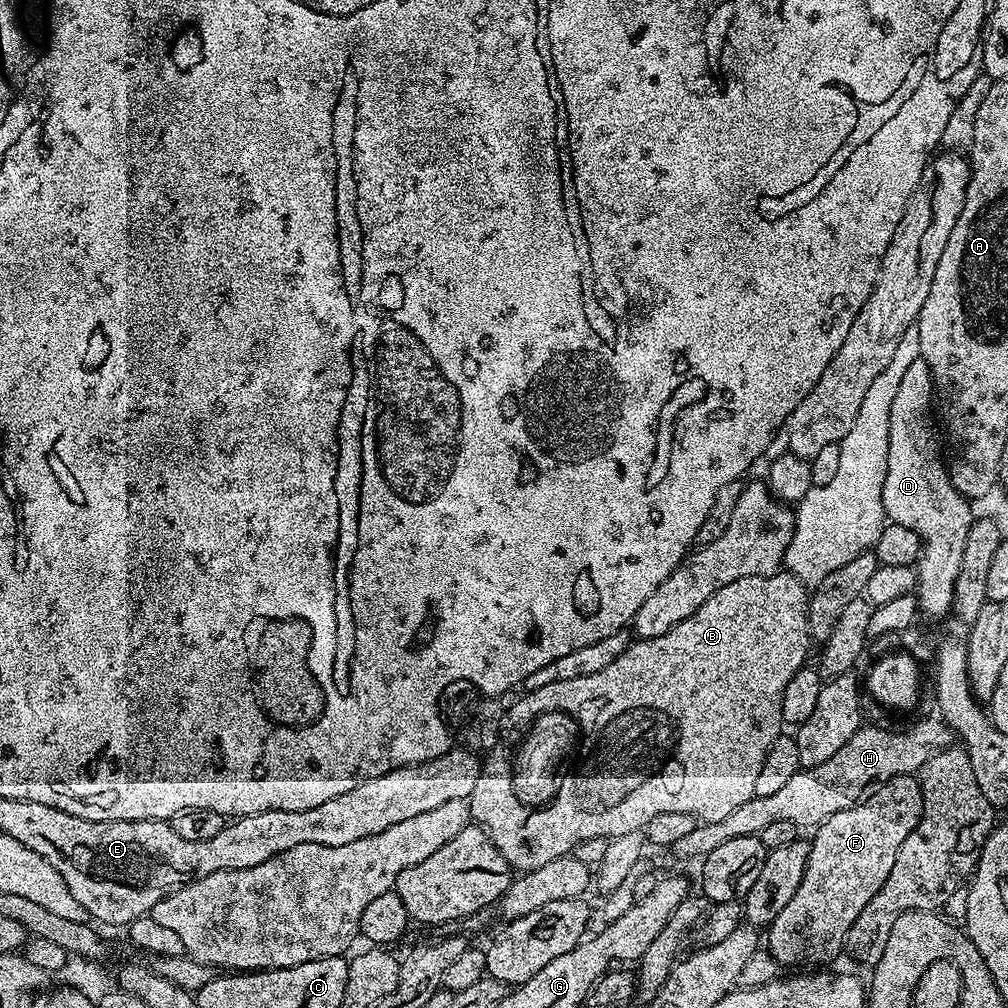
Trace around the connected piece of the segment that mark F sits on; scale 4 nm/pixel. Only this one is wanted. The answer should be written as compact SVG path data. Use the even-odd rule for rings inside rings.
M915 775L896 776L879 785L859 804L846 810L838 810L838 814L830 814L826 822L816 825L810 836L802 882L798 882L794 898L790 898L786 906L782 906L782 914L778 914L778 918L774 918L774 922L766 929L767 951L771 952L781 966L788 964L828 966L836 955L844 952L846 930L854 926L854 918L862 914L862 906L866 906L866 902L870 902L870 898L874 898L878 890L882 890L882 882L886 882L890 875L890 870L894 867L894 858L898 858L902 842L906 842L914 826L918 826L923 809L924 799L919 779Z

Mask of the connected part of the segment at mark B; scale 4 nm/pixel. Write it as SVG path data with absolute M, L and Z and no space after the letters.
M781 570L772 572L769 576L751 576L750 578L738 578L738 582L730 582L730 586L722 586L690 618L678 622L666 634L658 638L649 640L637 639L628 645L628 649L606 670L598 670L598 674L586 674L586 678L570 678L566 682L550 682L547 686L529 688L517 698L514 706L504 716L504 724L524 724L531 725L532 722L547 712L565 712L579 724L578 753L580 752L580 764L576 764L568 773L562 776L563 787L560 788L556 796L544 807L529 808L522 802L516 800L512 789L512 761L513 753L508 752L508 748L503 742L497 743L483 757L480 765L480 777L478 782L474 782L474 790L468 795L468 811L471 819L481 825L488 836L498 846L502 858L517 873L533 872L538 866L546 866L546 862L554 862L554 858L562 858L577 851L579 844L584 844L588 840L588 832L608 832L612 836L630 834L637 830L643 830L650 822L650 818L658 814L667 812L688 812L696 817L697 821L709 824L710 822L722 822L722 818L727 818L742 802L750 802L750 798L756 795L754 785L758 778L758 773L762 771L762 762L774 746L774 742L782 734L782 694L786 690L786 682L794 678L794 674L799 668L805 667L808 651L814 647L814 641L810 634L808 625L808 597L809 589L792 572Z

